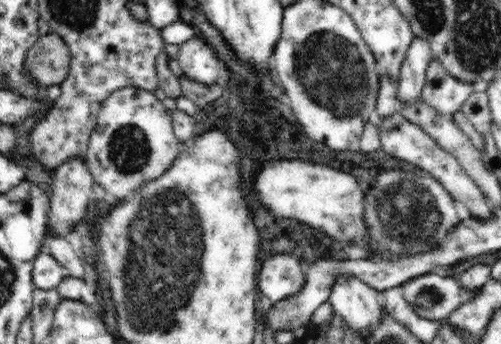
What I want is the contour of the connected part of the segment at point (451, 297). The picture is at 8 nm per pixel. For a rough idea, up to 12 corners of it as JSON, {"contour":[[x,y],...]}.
{"contour":[[454,277],[405,281],[403,297],[420,318],[441,321],[480,294]]}

